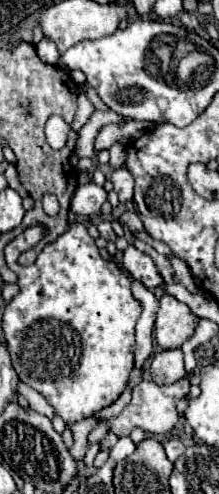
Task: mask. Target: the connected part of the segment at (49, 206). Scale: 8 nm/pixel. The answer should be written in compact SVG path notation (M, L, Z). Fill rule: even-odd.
M45 194L42 199L43 209L49 216L56 216L60 210L59 202L55 195Z

